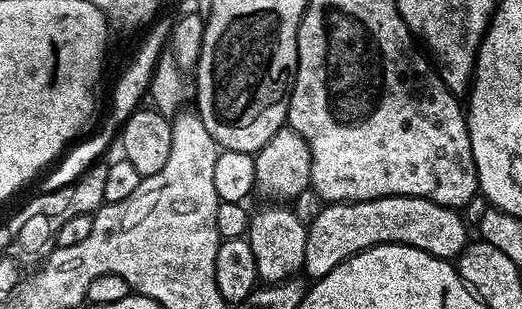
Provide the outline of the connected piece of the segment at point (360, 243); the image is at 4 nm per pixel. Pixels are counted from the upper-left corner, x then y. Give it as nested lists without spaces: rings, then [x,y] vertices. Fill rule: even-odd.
[[[384,196],[350,204],[326,203],[322,208],[325,209],[307,224],[309,233],[303,272],[313,280],[331,274],[339,262],[380,244],[415,246],[427,254],[438,256],[440,260],[452,261],[461,255],[471,240],[458,209],[439,206],[439,202],[431,202],[427,198]]]

